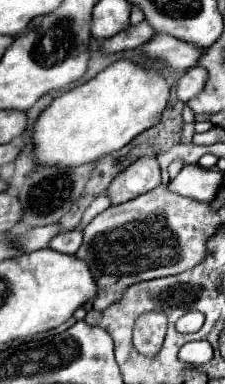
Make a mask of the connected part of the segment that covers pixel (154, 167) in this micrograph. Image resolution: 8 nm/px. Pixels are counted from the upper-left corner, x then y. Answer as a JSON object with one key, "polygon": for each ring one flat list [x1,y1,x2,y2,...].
{"polygon":[[143,157,131,163,127,171,121,171,109,185,109,195,113,205,125,203,129,199,135,199,137,195,143,195,157,187,161,183,159,179,159,163,155,157]]}

